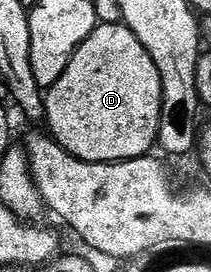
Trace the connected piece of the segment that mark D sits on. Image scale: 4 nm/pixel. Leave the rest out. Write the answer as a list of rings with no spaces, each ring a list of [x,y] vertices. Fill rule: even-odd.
[[[123,22],[99,24],[61,71],[64,72],[57,77],[56,84],[49,91],[47,88],[46,99],[50,106],[46,115],[49,120],[52,118],[52,138],[71,155],[91,163],[122,163],[125,159],[147,156],[151,152],[148,150],[157,146],[162,113],[162,77],[148,50]]]

